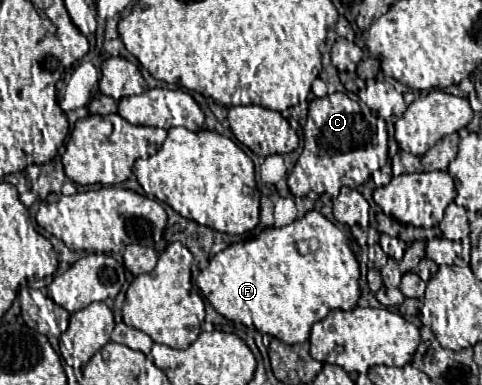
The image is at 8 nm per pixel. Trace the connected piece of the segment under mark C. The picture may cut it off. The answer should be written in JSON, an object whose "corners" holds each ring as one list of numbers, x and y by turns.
{"corners":[[333,93,333,95,327,95,327,97,323,97,323,99,313,99,313,101,309,103,309,117,307,117,305,131,303,131,303,153,301,153,299,161,295,163,295,167,293,167,293,171,291,171,291,177,287,179,287,185,289,185,291,193,293,193,295,197,303,197,303,195,307,195,309,191,317,191,317,193,329,193,331,197,337,197,337,195,339,195,339,189,341,189,343,185,347,185,347,187,359,187,359,185,363,184,363,181,370,179,372,172,379,169,382,165,385,165,388,160,386,124,385,129,381,128,383,126,379,127,375,135,375,121,373,121,373,117,369,117,369,123,367,123,367,121,365,121,365,115,363,115,363,111,361,111,361,105,359,105,357,101,353,101,353,99,349,99,345,93]]}

